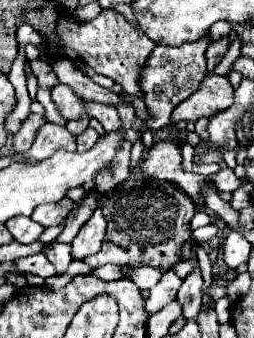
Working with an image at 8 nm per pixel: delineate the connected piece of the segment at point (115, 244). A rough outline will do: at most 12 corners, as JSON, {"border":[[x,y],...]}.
{"border":[[128,179],[106,195],[90,267],[170,271],[192,241],[190,197]]}

